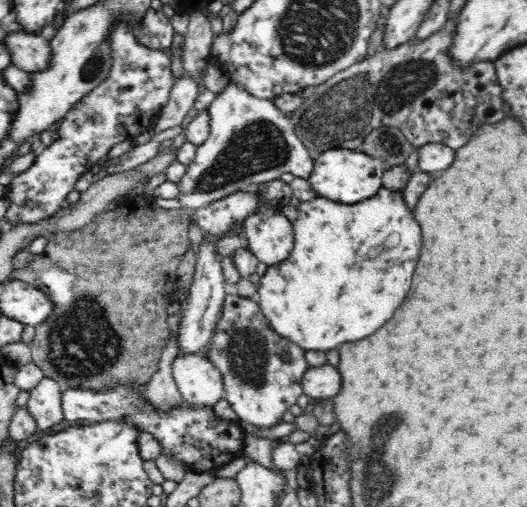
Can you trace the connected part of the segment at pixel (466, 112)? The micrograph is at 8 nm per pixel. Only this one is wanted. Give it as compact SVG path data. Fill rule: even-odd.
M456 21L452 23L446 23L437 34L433 34L432 38L430 40L421 42L418 41L417 43L404 43L401 46L398 46L394 49L385 49L383 52L375 53L368 59L360 60L359 62L355 62L355 64L352 64L351 66L347 67L345 70L342 70L341 72L338 72L337 74L334 74L331 78L328 78L325 82L322 82L321 84L318 84L317 86L314 86L313 88L313 94L311 96L302 99L301 105L298 107L298 109L293 110L291 117L289 117L291 124L293 125L293 128L295 129L295 132L298 134L299 140L307 147L307 150L309 151L309 154L313 156L313 158L317 158L321 152L325 152L326 150L331 149L347 149L347 150L359 150L361 144L363 144L363 140L365 136L369 136L371 132L375 129L379 129L382 126L394 126L401 131L403 131L403 134L411 141L411 143L414 144L415 147L421 147L425 146L426 144L438 142L444 145L447 145L451 148L463 148L463 146L467 146L467 142L471 142L471 138L475 136L475 132L479 130L481 126L491 126L491 124L499 124L503 118L505 118L505 114L503 114L503 99L502 99L502 90L500 87L500 84L497 82L497 75L496 70L494 67L493 62L479 62L479 64L475 64L475 66L469 66L469 70L458 70L454 64L452 64L452 60L450 60L450 50L448 50L449 46L451 46L451 40L453 40L453 34L454 34L454 26L456 25Z

